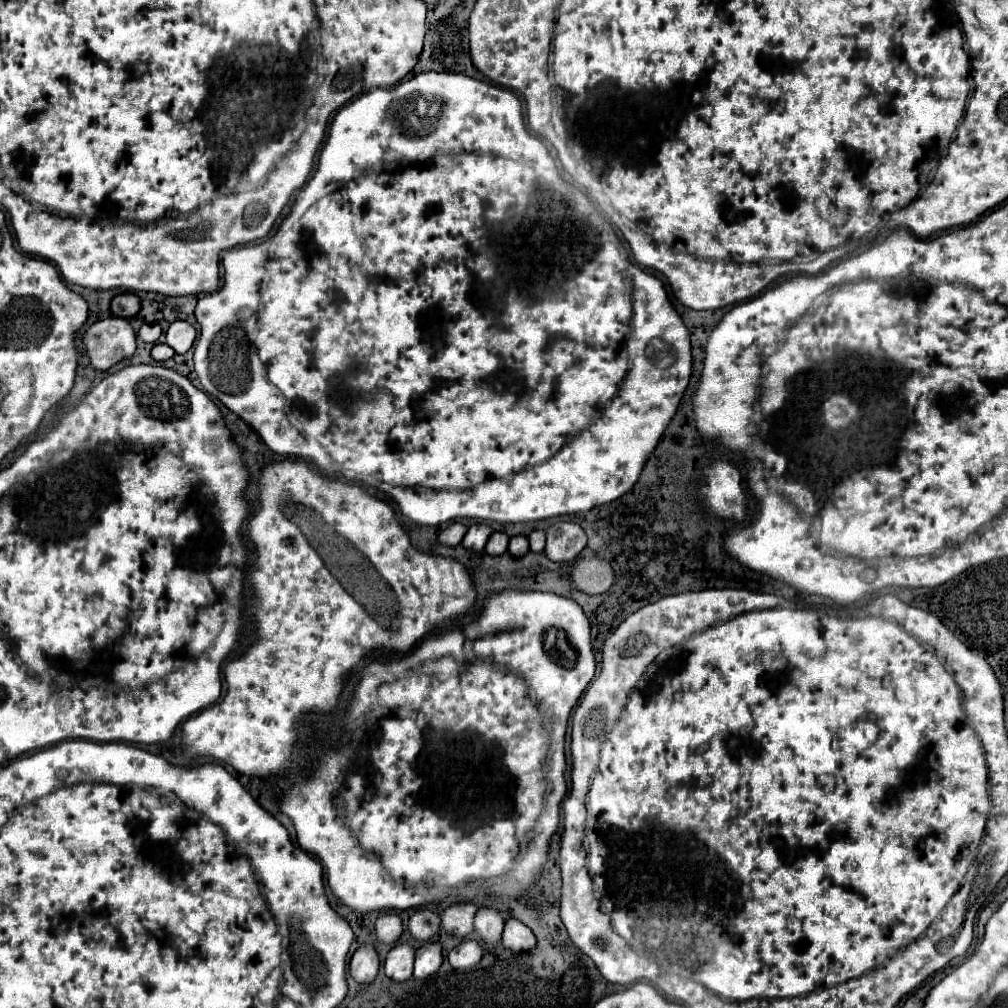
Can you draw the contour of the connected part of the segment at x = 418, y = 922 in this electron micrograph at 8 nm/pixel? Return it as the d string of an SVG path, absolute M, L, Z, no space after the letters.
M414 911L408 923L412 939L418 943L428 943L440 929L440 917L434 911Z

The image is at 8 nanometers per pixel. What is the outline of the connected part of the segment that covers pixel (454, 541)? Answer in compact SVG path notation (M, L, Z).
M452 523L450 527L446 527L446 529L440 533L438 541L440 541L442 545L456 547L456 545L460 545L460 543L462 543L464 533L466 533L466 527L464 527L462 523Z

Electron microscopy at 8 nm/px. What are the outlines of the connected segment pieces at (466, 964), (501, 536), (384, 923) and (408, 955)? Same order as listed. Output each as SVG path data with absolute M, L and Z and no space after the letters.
M462 941L448 953L448 961L454 971L472 969L482 959L482 947L476 941Z
M492 533L486 543L486 553L488 555L504 555L508 551L508 541L510 541L510 537L506 533Z
M386 913L376 921L376 937L384 945L394 945L402 935L402 921L396 913Z
M396 943L384 963L386 977L400 983L412 977L412 965L414 965L414 949L406 943Z

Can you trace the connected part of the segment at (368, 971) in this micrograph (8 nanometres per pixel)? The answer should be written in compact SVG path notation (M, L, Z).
M364 945L354 953L350 961L350 975L354 977L356 983L370 985L378 975L378 965L380 961L376 955L376 949L372 945Z

